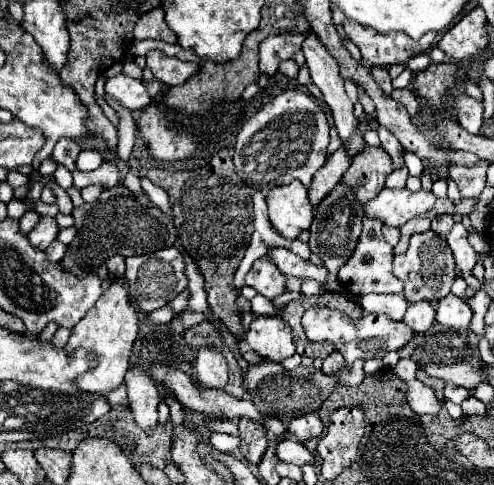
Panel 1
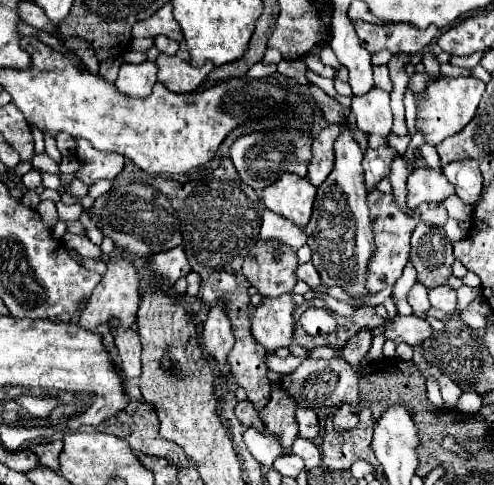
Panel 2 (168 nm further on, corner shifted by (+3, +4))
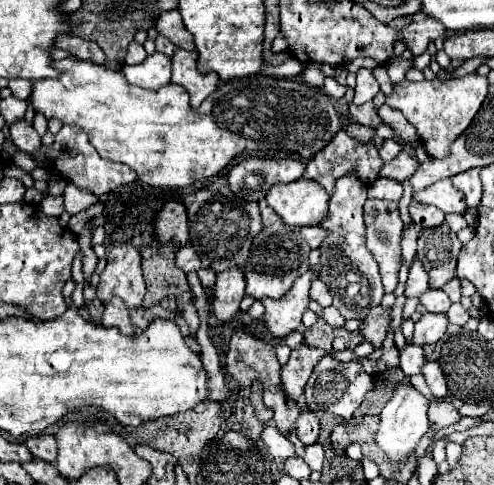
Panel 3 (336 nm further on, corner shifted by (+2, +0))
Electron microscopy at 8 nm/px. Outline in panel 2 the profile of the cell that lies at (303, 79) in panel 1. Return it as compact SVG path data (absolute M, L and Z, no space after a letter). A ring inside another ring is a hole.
M309 85L309 95L315 99L317 107L323 111L323 117L327 119L327 123L343 125L343 123L349 119L351 111L349 111L347 107L339 105L339 103L337 103L333 97L329 97L329 95L327 95L325 91L321 91L319 87L315 87L315 85Z

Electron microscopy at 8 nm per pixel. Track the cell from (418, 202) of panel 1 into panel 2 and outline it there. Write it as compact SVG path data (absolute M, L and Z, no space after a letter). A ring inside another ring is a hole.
M417 167L411 171L409 179L409 195L407 205L415 209L423 201L445 201L449 195L453 195L453 187L449 189L449 181L441 171L429 169L429 167Z

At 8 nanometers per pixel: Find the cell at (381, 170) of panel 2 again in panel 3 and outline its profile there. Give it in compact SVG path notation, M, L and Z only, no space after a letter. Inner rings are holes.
M402 149L392 161L388 161L388 163L382 165L382 169L378 171L378 175L402 183L402 181L408 179L416 169L418 169L418 161L414 159L414 155L412 155L410 151L404 151L404 149Z

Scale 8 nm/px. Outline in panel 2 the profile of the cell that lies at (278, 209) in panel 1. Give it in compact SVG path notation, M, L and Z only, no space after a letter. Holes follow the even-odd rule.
M285 173L273 185L263 189L263 203L269 211L291 219L295 225L305 227L311 219L317 187L309 179Z

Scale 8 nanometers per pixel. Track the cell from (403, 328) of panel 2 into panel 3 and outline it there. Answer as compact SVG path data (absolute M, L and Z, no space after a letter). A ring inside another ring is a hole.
M426 313L414 327L414 337L412 337L412 345L430 345L430 343L438 343L442 339L442 335L446 333L448 327L448 319L446 315L436 315L436 313Z

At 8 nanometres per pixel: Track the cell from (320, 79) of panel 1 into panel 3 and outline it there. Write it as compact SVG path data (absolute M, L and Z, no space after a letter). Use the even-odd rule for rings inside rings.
M348 171L344 177L336 181L328 203L328 215L320 223L320 227L326 229L328 235L322 241L322 247L318 247L320 249L318 273L334 297L332 305L346 319L362 319L362 315L366 315L368 309L380 305L384 297L378 263L366 247L366 223L362 213L366 199L368 199L366 185L358 179L356 171Z

